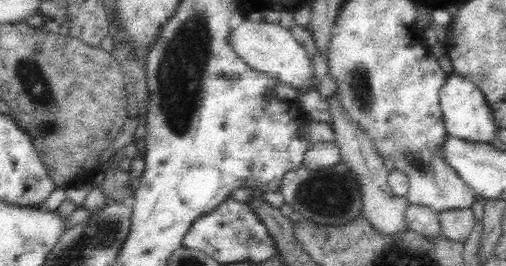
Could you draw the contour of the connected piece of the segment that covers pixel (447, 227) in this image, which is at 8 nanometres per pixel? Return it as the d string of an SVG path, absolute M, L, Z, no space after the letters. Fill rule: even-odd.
M453 208L438 213L440 232L451 241L463 242L475 225L471 208Z

